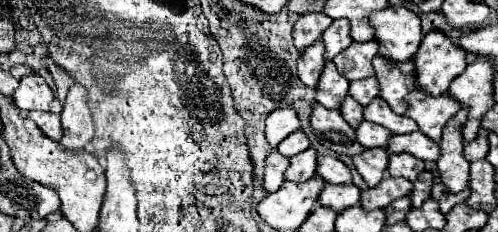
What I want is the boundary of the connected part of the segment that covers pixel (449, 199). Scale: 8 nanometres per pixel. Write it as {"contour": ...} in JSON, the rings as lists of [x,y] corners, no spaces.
{"contour":[[[435,178],[435,184],[433,184],[433,188],[431,188],[431,198],[439,204],[439,210],[441,210],[443,214],[447,214],[455,204],[465,202],[467,196],[469,196],[469,190],[463,190],[463,192],[459,192],[459,194],[449,194],[437,178]]]}

